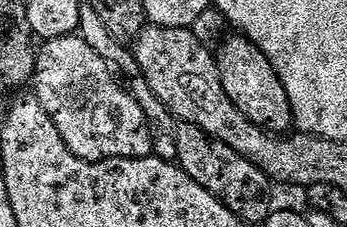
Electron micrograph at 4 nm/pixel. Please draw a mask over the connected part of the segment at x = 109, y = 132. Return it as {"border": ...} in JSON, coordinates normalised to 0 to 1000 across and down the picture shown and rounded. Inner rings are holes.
{"border":[[[225,150],[164,163],[161,172],[138,172],[110,211],[101,251],[101,339],[95,352],[95,410],[118,445],[118,463],[130,480],[130,498],[141,498],[141,515],[153,533],[153,551],[164,551],[164,586],[176,586],[176,621],[187,621],[187,639],[228,700],[242,700],[259,718],[288,718],[294,700],[418,700],[438,678],[441,665],[441,564],[429,537],[427,507],[412,493],[406,463],[395,463],[389,423],[378,414],[363,379],[354,383],[337,352],[320,335],[323,300],[308,264],[268,216],[256,216],[256,198],[245,198],[245,181],[228,167]]]}

